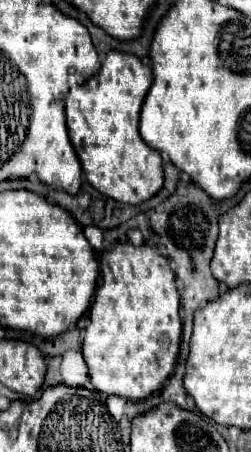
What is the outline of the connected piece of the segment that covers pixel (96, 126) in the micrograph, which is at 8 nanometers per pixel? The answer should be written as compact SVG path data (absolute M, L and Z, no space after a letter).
M110 51L98 75L66 97L66 123L72 145L82 161L86 179L100 193L130 205L140 205L164 185L164 167L158 151L148 147L138 133L144 97L152 85L152 69L128 53Z

